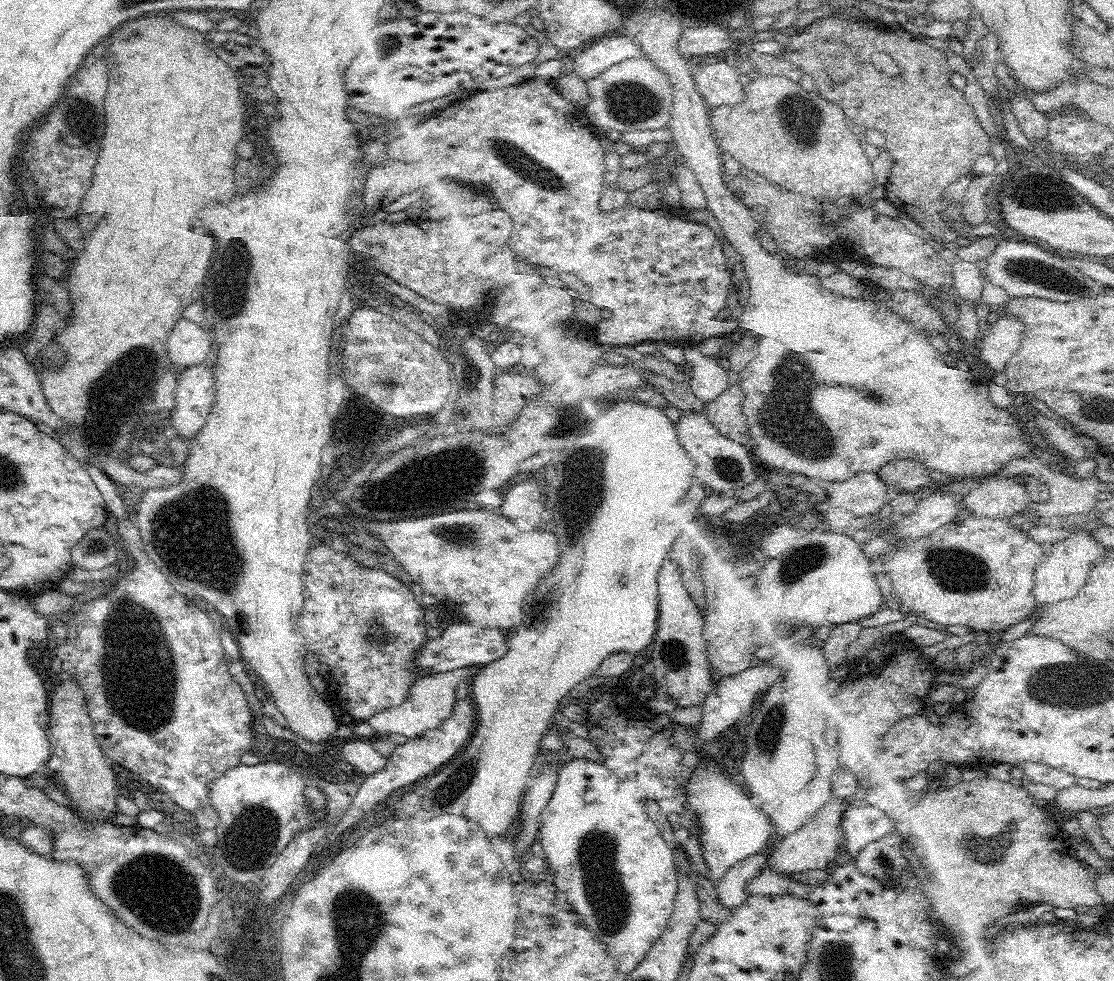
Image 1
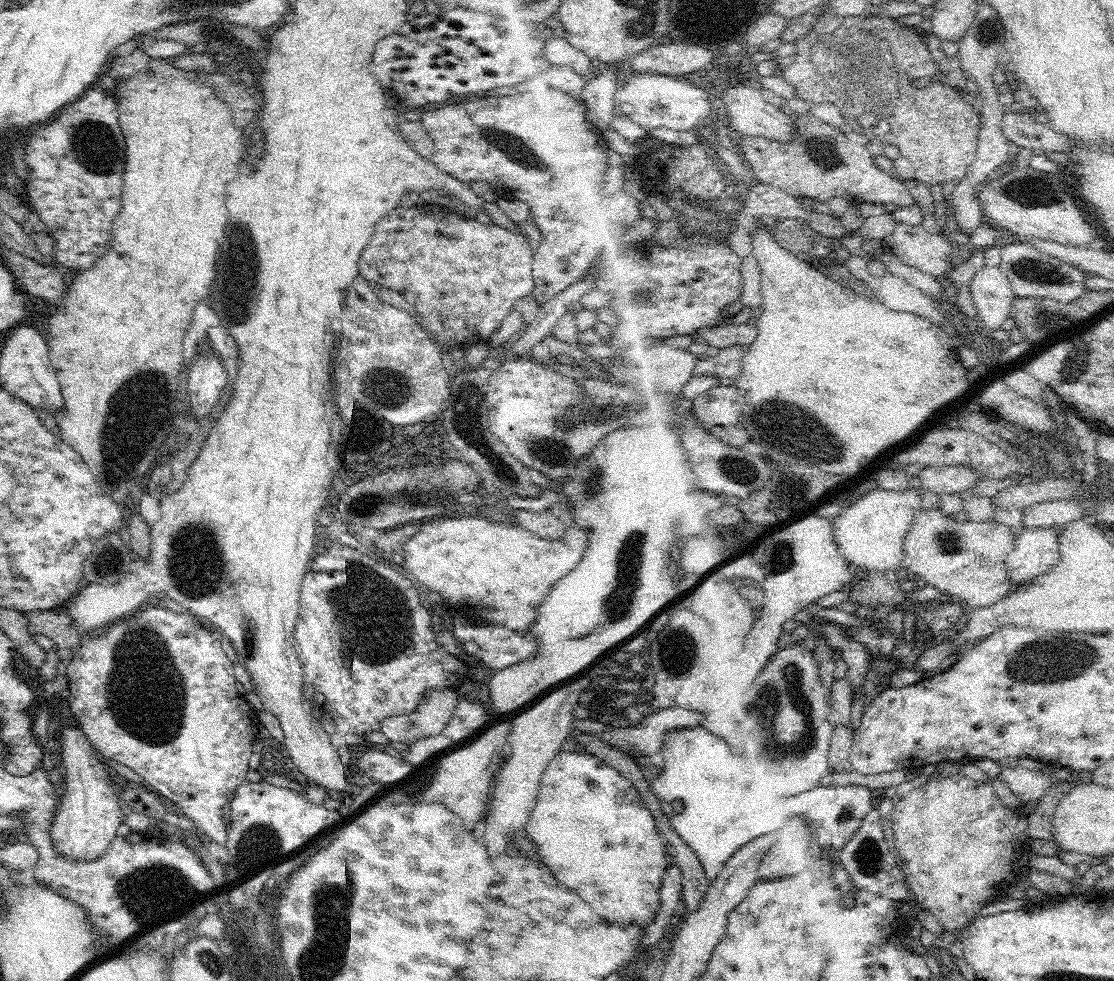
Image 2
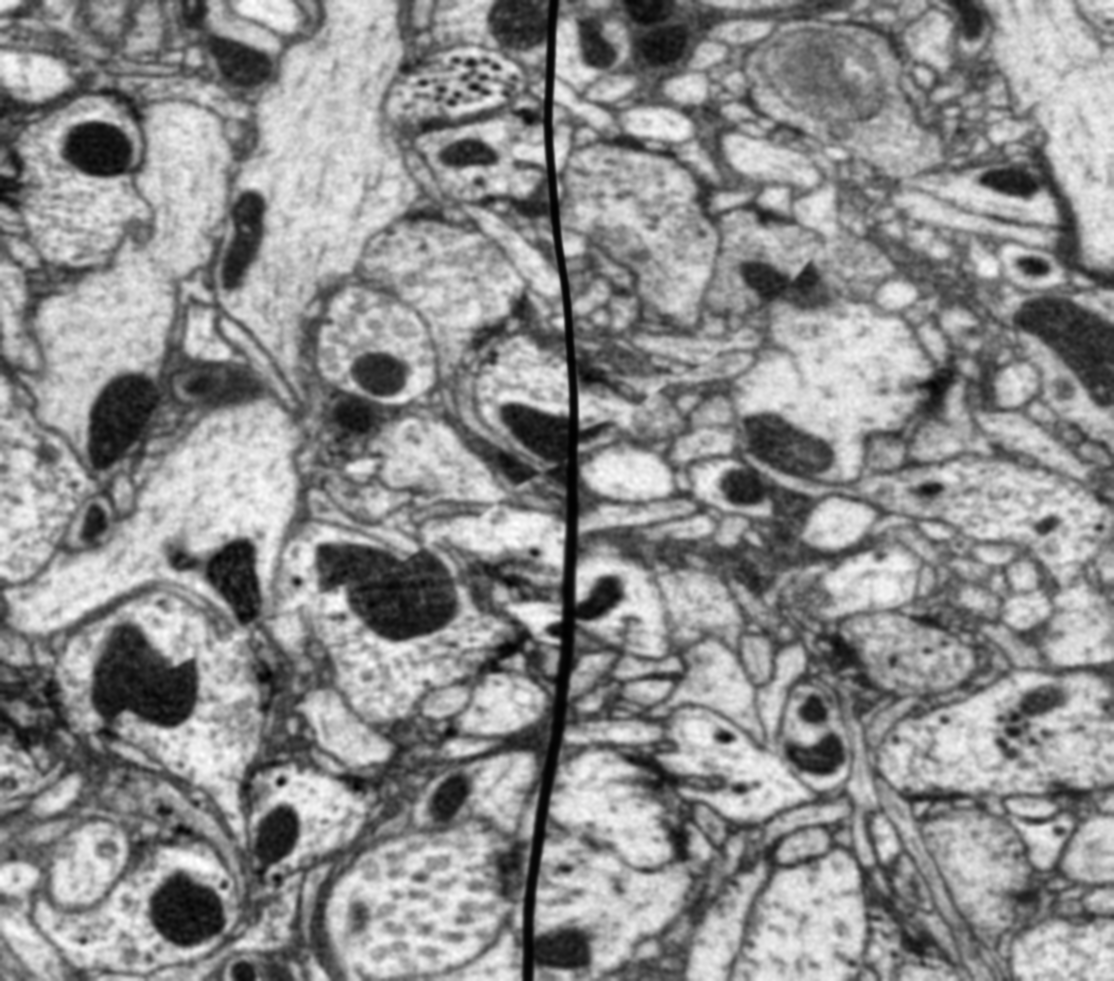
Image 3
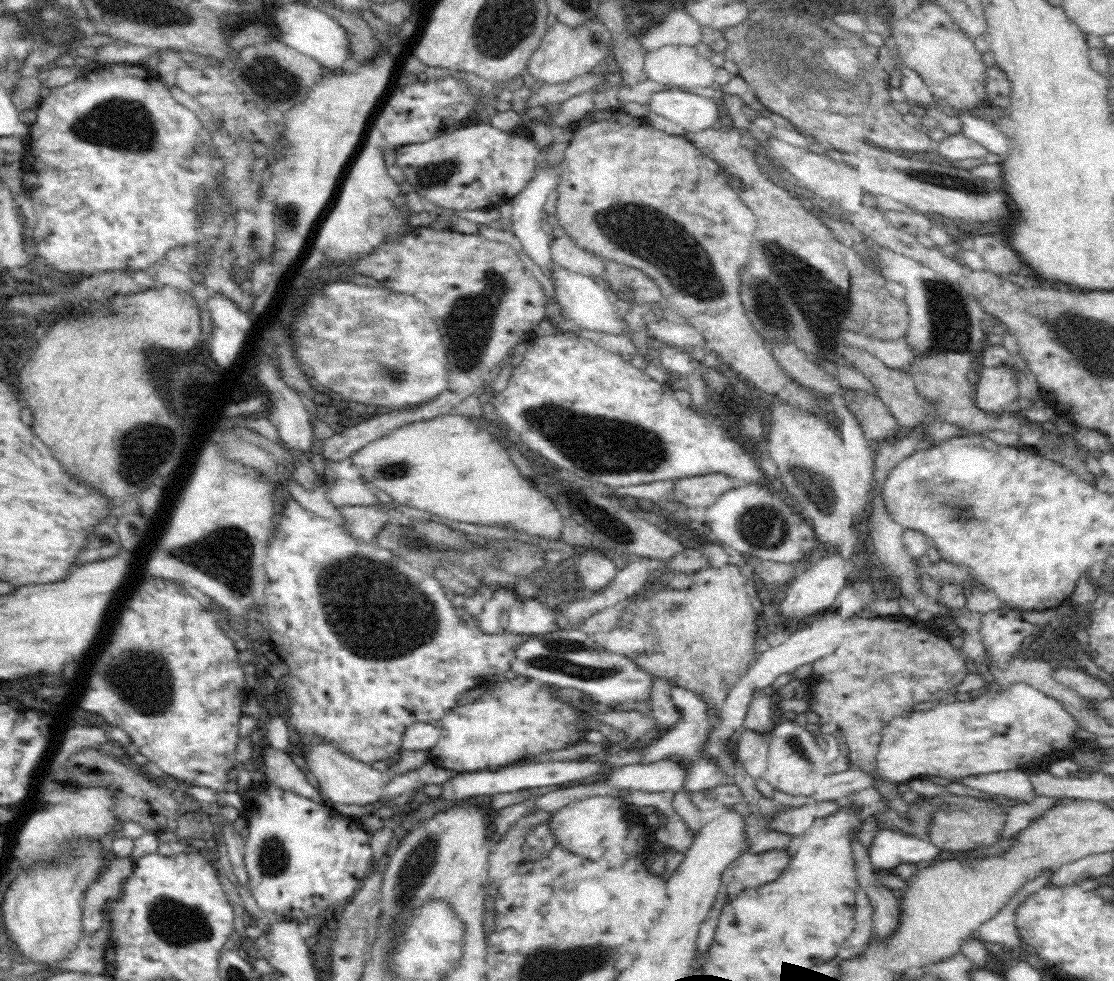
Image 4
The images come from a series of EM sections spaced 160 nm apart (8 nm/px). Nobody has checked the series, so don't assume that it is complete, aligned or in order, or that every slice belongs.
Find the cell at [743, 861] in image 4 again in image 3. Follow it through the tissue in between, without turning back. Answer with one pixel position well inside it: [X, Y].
[805, 843]

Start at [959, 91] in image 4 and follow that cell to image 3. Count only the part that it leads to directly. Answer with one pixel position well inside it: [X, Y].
[930, 35]

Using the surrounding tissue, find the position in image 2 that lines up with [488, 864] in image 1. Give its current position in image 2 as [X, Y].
[460, 844]

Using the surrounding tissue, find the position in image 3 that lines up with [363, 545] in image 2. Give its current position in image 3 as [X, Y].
[355, 530]

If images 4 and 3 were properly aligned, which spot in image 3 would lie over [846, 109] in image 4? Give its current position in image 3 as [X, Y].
[847, 111]

